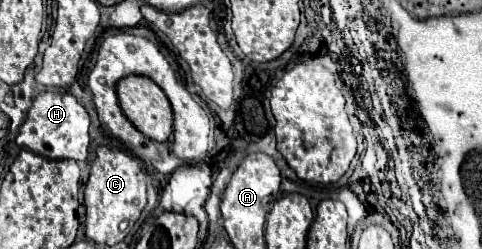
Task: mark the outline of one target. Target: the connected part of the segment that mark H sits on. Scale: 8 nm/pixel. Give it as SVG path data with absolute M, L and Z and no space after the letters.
M42 92L36 96L26 122L20 126L16 144L28 148L34 154L40 154L48 160L86 160L90 144L90 118L84 106L68 92Z

